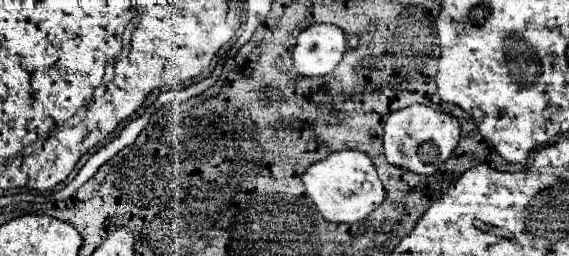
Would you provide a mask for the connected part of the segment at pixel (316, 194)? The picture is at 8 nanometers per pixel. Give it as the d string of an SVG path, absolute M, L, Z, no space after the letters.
M339 150L329 158L311 164L303 174L303 184L307 196L329 222L363 222L385 200L385 188L375 172L375 166L369 156L359 150Z

